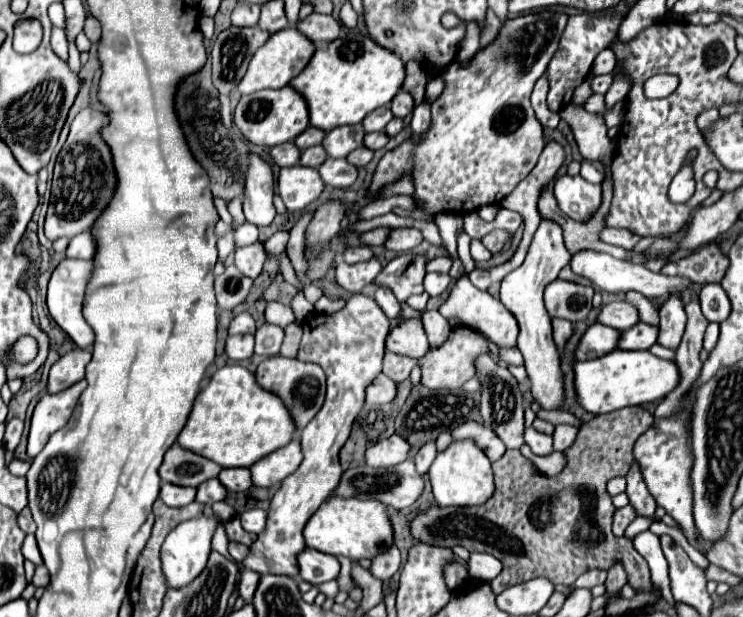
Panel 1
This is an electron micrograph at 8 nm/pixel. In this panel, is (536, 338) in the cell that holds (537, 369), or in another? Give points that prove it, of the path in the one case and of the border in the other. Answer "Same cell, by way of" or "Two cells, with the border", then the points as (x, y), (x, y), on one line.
Same cell, by way of (530, 353)

